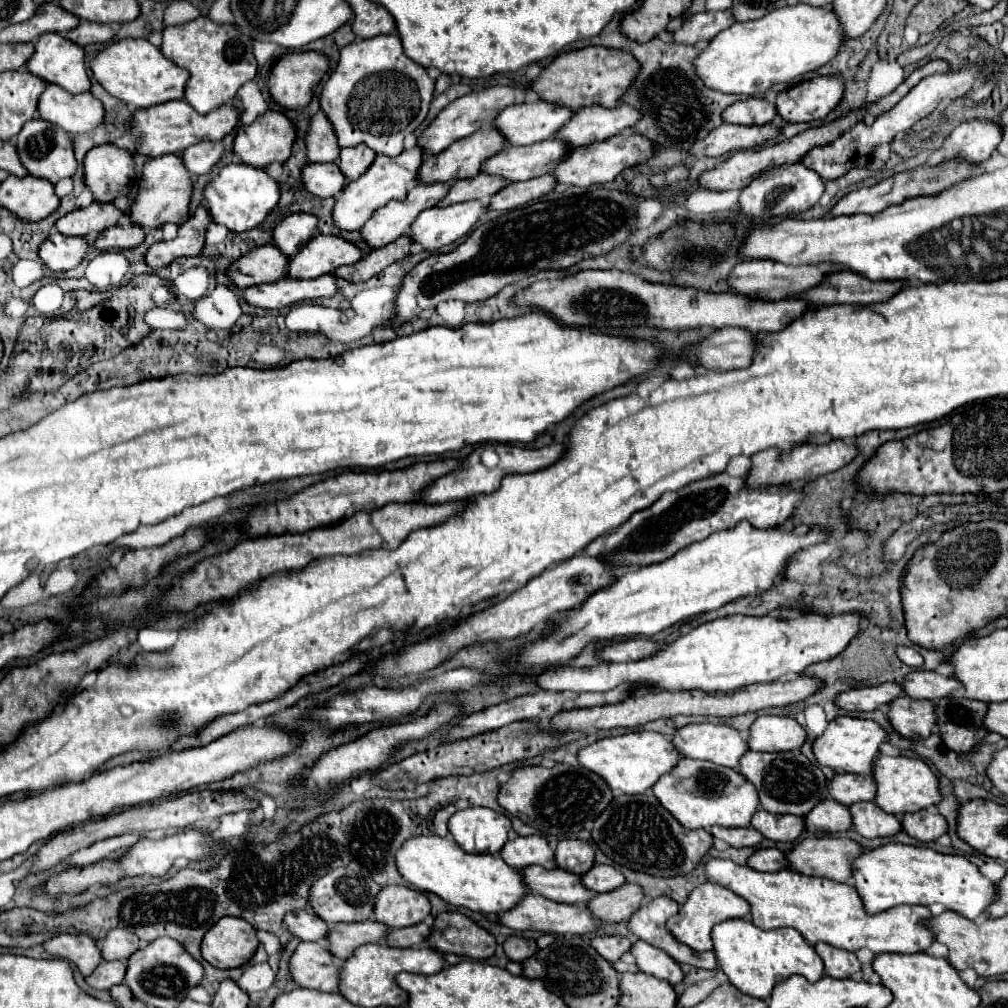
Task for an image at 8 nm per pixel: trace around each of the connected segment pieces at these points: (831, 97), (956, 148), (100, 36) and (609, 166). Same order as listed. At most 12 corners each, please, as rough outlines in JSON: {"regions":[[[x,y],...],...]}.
{"regions":[[[813,77],[777,95],[787,123],[825,119],[843,97],[839,77]],[[971,119],[945,141],[945,159],[981,163],[1001,141],[997,121]],[[81,21],[65,37],[77,45],[107,43],[109,25]],[[625,131],[571,149],[553,169],[559,185],[613,181],[655,147]]]}

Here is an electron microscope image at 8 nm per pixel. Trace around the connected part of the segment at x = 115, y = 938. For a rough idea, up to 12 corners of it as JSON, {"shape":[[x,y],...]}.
{"shape":[[113,929],[101,945],[105,961],[125,961],[139,949],[127,929]]}

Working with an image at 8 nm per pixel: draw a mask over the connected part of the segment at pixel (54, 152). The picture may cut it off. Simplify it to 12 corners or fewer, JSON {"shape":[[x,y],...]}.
{"shape":[[41,119],[17,135],[33,177],[57,183],[77,169],[67,131]]}

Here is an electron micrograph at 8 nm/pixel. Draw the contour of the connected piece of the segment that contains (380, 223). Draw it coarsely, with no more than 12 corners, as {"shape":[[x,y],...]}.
{"shape":[[445,183],[415,185],[403,201],[375,209],[361,241],[379,249],[399,239]]}

